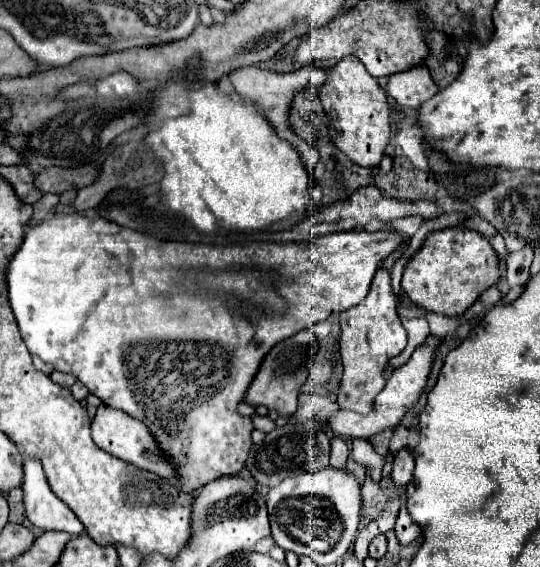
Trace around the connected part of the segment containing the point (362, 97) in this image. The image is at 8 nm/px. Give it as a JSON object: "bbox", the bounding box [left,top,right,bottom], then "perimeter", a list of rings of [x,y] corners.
{"bbox":[320,55,390,167],"perimeter":[[[348,55],[330,69],[326,83],[320,87],[320,99],[334,125],[332,141],[336,147],[360,167],[378,167],[390,141],[390,105],[378,79],[366,71],[360,59]]]}

